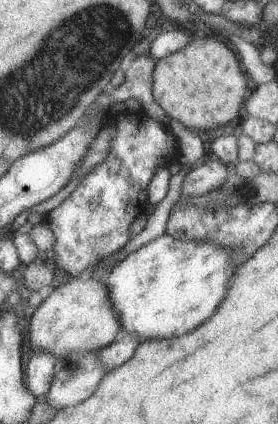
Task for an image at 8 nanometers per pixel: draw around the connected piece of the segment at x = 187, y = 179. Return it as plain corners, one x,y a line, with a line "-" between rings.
207,156
205,161
186,173
181,181
182,197
199,197
219,189
228,177
225,164
218,158

